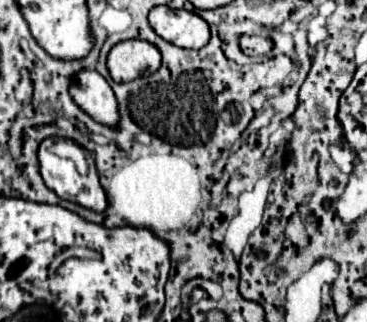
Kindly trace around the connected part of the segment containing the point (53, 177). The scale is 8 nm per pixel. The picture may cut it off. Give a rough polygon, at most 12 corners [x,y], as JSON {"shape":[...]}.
{"shape":[[37,150],[39,172],[59,198],[103,212],[105,192],[91,152],[89,176],[81,176],[69,158]]}

